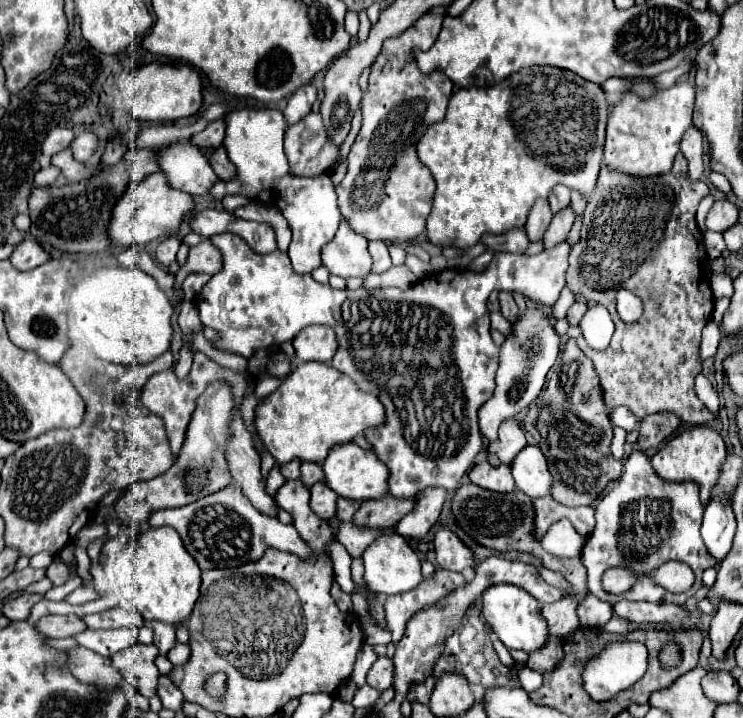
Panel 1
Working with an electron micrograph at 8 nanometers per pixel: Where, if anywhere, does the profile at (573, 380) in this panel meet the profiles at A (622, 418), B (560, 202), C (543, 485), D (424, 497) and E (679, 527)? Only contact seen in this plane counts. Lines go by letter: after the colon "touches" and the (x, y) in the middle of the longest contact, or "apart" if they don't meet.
A: touches (610, 419)
B: apart
C: touches (545, 458)
D: apart
E: touches (620, 476)

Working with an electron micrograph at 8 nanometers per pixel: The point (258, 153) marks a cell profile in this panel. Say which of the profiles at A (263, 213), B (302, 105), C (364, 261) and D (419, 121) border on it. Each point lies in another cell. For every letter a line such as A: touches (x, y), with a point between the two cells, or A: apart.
A: touches (281, 214)
B: touches (284, 116)
C: touches (329, 242)
D: touches (337, 204)

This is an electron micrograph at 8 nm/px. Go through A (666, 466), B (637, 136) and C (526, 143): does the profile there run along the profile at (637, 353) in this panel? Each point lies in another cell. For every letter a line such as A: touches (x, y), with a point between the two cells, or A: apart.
A: touches (698, 424)
B: touches (642, 178)
C: touches (596, 182)

